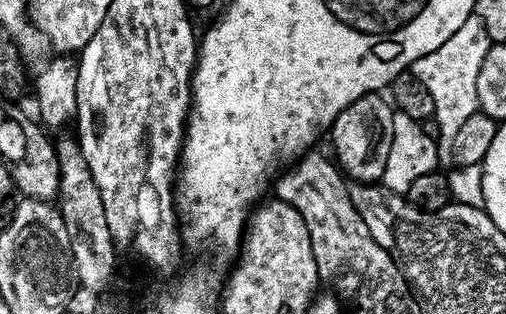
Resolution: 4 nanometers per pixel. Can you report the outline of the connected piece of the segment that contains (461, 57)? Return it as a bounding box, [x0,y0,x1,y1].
[410,18,490,134]

